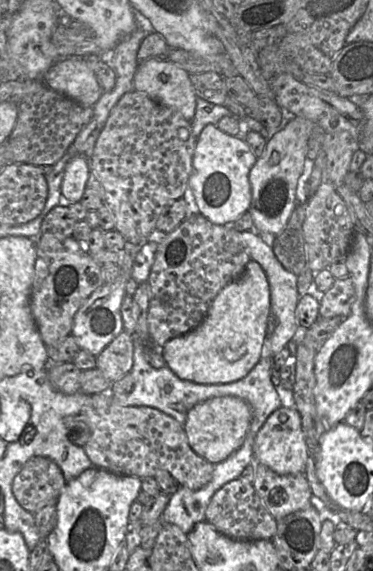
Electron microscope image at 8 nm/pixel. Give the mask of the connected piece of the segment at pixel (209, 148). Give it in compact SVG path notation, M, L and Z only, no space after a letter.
M206 125L197 138L188 187L194 195L197 211L217 225L232 224L249 211L251 185L249 173L257 157L242 135L229 135L217 125Z

